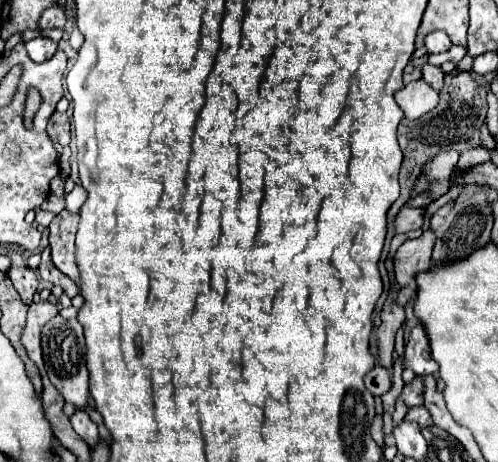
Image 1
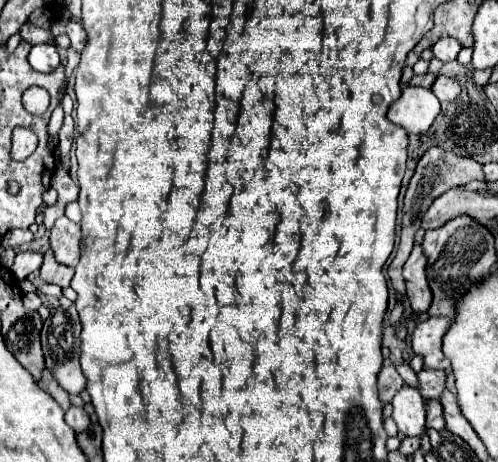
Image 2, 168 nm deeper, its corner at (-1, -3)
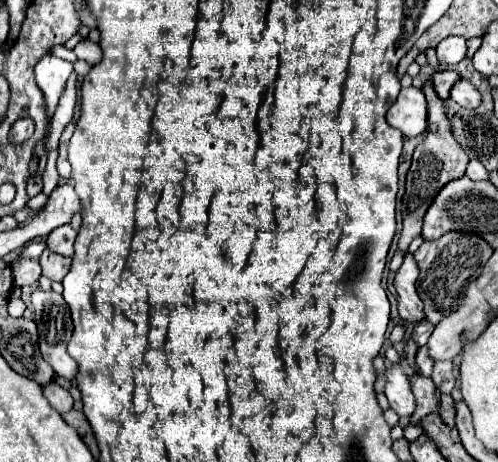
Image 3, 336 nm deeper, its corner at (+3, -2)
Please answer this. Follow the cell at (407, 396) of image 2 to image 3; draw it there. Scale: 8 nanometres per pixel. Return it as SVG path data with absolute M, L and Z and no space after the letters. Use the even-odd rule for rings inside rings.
M394 364L386 370L386 398L398 416L410 416L416 408L410 376L402 370L400 364Z

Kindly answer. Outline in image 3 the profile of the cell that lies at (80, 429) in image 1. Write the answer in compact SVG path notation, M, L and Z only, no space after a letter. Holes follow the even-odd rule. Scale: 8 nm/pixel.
M50 382L48 386L44 386L44 396L48 398L48 402L50 402L50 404L60 412L60 414L72 410L74 400L72 400L70 392L64 390L62 386L58 386L56 382Z

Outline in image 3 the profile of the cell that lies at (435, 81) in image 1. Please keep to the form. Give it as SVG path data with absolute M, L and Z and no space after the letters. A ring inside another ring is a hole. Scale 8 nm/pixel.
M460 80L460 82L452 88L450 98L452 98L454 102L458 102L462 108L470 108L470 110L474 110L474 108L478 108L478 106L482 104L480 92L478 92L478 90L472 86L472 82L468 82L468 80Z

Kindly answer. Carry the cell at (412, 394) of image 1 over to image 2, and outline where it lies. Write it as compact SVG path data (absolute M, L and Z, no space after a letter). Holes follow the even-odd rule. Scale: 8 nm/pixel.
M420 371L418 373L418 385L416 389L420 391L420 395L424 399L438 399L440 393L444 391L444 383L446 383L446 373L444 371Z

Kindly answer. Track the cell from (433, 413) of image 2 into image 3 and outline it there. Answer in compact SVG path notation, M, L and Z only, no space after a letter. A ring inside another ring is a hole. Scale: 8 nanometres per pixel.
M442 394L440 396L440 400L442 400L442 408L440 408L440 416L442 416L442 420L448 424L448 426L454 426L454 422L456 422L456 410L454 410L454 400L452 400L452 396L450 394Z

